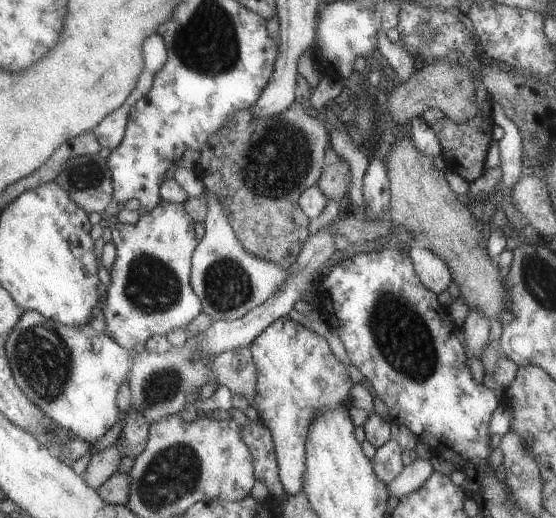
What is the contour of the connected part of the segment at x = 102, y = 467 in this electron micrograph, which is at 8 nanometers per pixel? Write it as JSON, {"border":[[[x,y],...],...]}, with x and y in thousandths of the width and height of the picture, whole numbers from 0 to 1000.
{"border":[[[210,846],[201,859],[160,882],[155,903],[151,903],[144,919],[149,921],[155,936],[173,946],[209,909],[219,880],[219,869],[212,861]]]}

